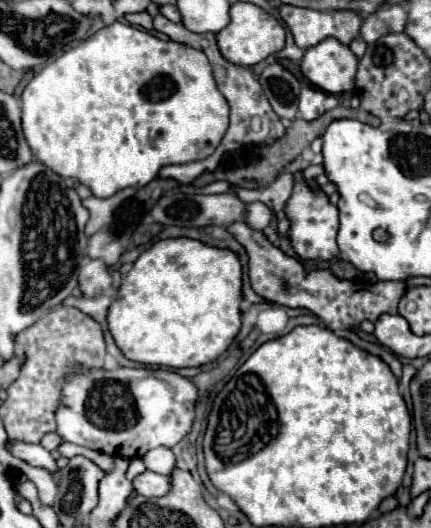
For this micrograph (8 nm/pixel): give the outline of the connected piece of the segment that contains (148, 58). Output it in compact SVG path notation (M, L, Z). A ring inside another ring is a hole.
M115 22L113 26L101 28L99 32L95 32L87 40L83 40L77 48L67 50L55 62L51 62L41 72L37 72L21 94L21 108L23 108L23 116L21 116L23 118L23 134L25 134L25 140L35 156L35 160L39 160L43 166L49 166L49 170L53 170L55 174L59 174L63 178L75 178L81 184L89 186L93 196L97 196L97 198L111 198L113 194L117 194L129 186L141 188L157 176L161 166L185 164L185 162L207 158L209 154L215 152L223 134L229 128L229 106L227 106L223 94L217 90L207 56L201 50L195 50L195 48L189 48L189 46L183 46L183 44L177 44L171 40L163 42L163 40L147 34L145 30L123 24L123 22Z

